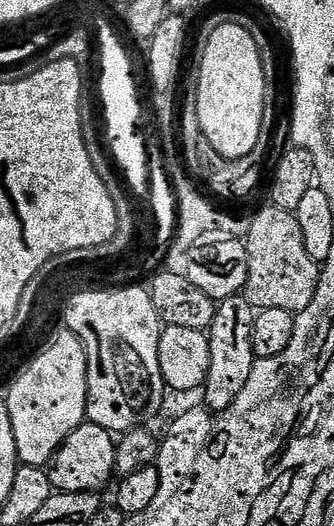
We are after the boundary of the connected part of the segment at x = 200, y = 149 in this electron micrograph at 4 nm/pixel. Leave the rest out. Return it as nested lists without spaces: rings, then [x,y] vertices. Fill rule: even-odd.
[[[195,99],[182,100],[178,104],[178,140],[182,145],[182,159],[188,176],[201,185],[204,183],[220,200],[246,199],[255,190],[256,183],[260,180],[260,163],[264,160],[265,149],[263,147],[255,148],[250,150],[250,154],[237,160],[222,158],[222,154],[218,154],[218,150],[214,150],[214,146],[210,146],[210,142],[206,142],[206,138],[198,126]]]

